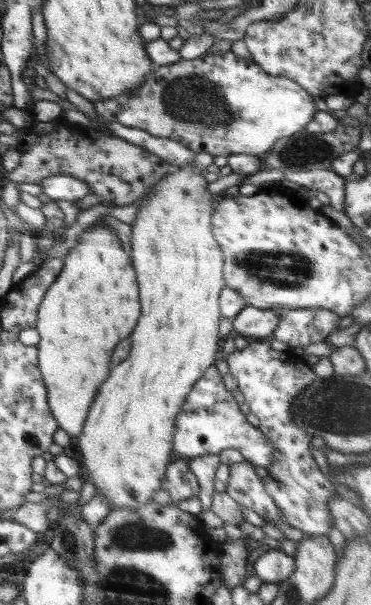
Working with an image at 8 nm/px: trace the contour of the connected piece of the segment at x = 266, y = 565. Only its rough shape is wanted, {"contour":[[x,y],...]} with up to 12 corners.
{"contour":[[269,549],[253,565],[264,582],[279,583],[293,573],[294,558]]}

